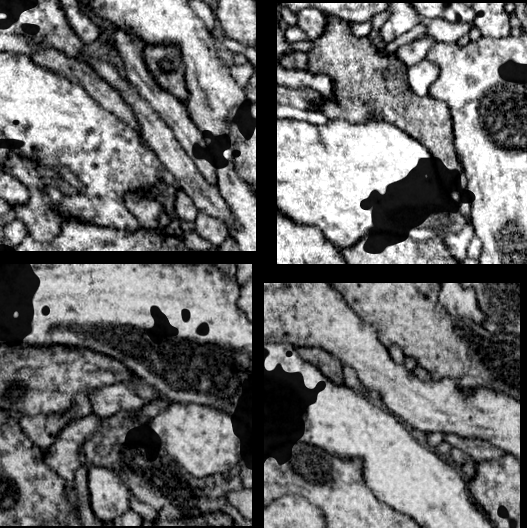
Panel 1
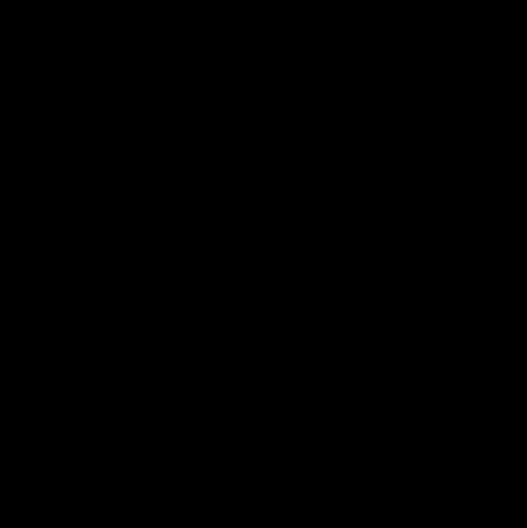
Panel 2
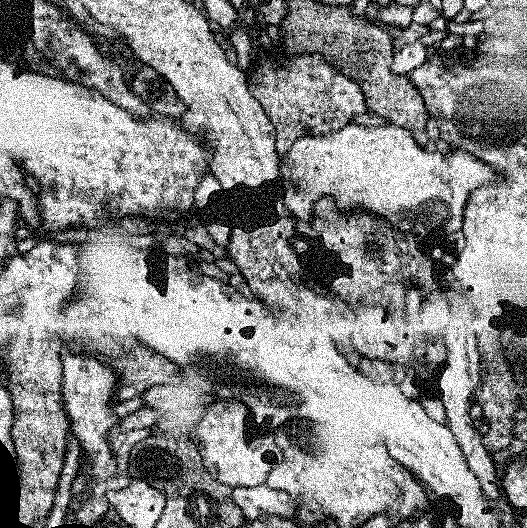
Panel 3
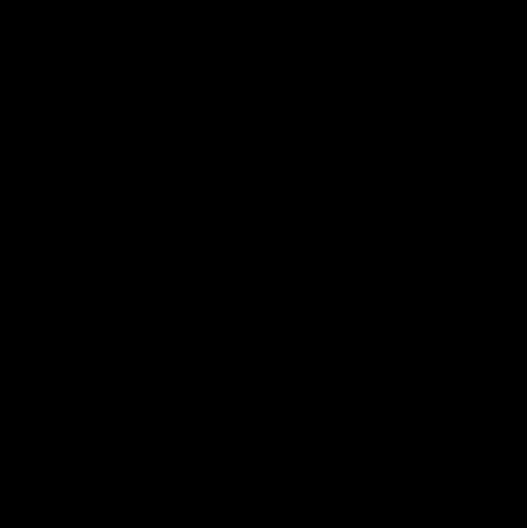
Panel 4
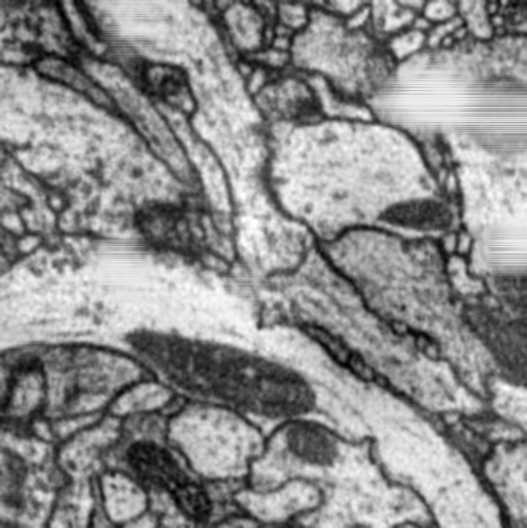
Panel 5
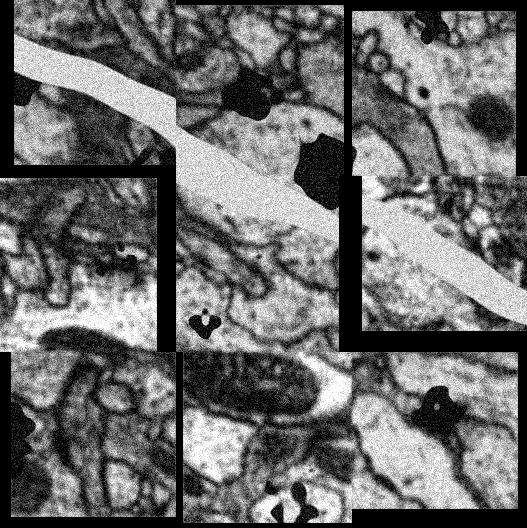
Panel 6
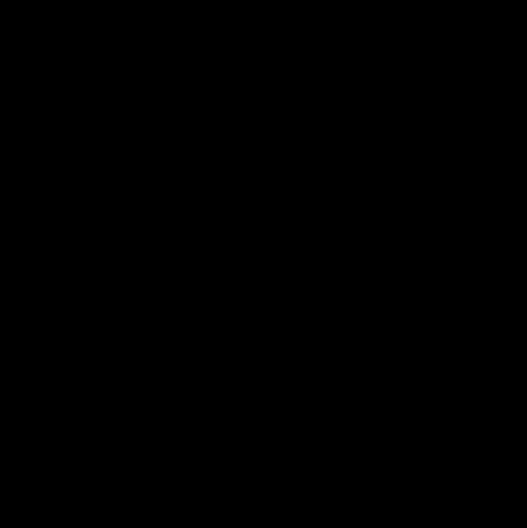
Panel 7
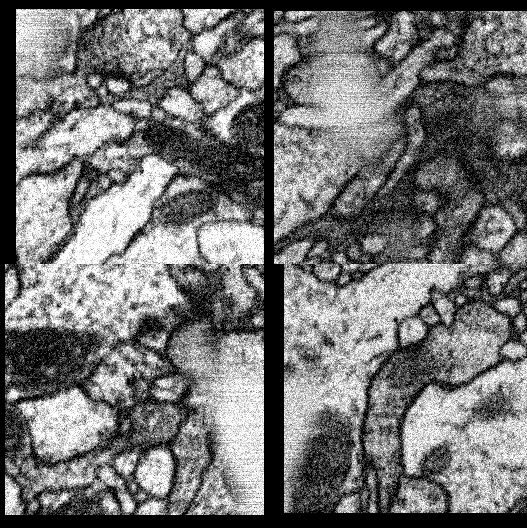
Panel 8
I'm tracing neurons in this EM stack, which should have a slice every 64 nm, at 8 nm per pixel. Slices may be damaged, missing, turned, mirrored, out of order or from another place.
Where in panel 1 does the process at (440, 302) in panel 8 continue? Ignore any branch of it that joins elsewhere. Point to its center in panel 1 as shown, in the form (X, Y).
(402, 18)

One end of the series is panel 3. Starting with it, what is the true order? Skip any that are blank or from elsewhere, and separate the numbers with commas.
3, 5, 1, 6, 8

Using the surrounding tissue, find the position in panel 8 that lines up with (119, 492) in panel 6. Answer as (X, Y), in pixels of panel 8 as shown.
(155, 483)

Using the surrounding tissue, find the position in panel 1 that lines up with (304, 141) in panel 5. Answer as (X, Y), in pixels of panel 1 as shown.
(317, 144)

